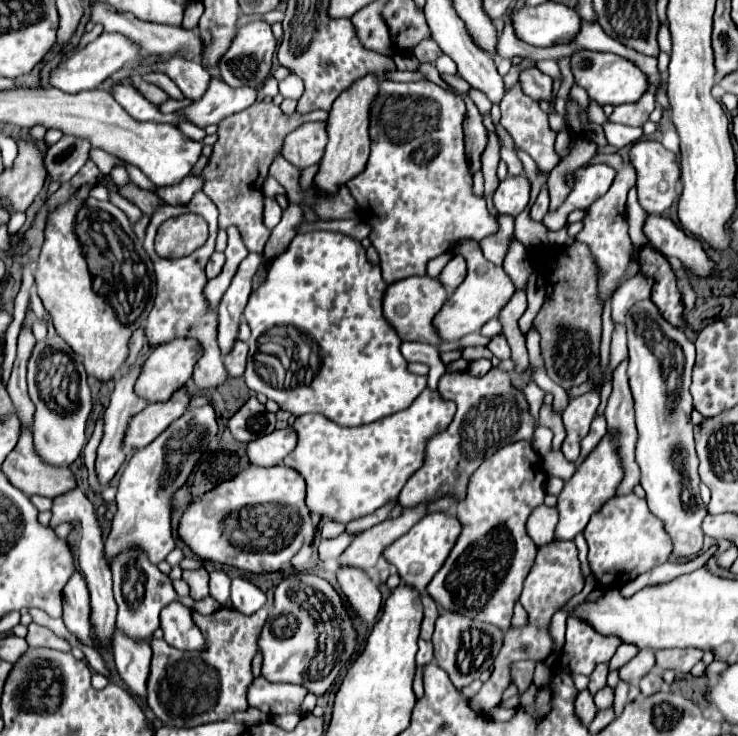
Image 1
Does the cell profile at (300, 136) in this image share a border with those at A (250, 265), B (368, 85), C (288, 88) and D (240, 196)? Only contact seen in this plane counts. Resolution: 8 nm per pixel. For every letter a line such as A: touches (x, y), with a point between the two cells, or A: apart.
A: apart
B: touches (327, 141)
C: apart
D: touches (296, 129)

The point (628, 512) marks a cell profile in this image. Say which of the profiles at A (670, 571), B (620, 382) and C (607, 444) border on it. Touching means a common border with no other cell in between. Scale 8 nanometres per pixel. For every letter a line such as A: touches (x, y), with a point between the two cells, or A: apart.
A: touches (645, 572)
B: touches (624, 494)
C: touches (596, 511)

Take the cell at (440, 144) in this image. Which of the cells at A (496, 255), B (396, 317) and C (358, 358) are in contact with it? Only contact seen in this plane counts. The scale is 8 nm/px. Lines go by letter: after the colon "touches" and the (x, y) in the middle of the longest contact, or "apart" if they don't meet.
A: touches (492, 231)
B: touches (405, 278)
C: touches (382, 276)

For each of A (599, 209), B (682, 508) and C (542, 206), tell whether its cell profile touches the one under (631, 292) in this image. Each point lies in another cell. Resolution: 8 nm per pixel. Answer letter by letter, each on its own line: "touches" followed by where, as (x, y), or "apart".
A: touches (619, 288)
B: touches (632, 307)
C: apart

